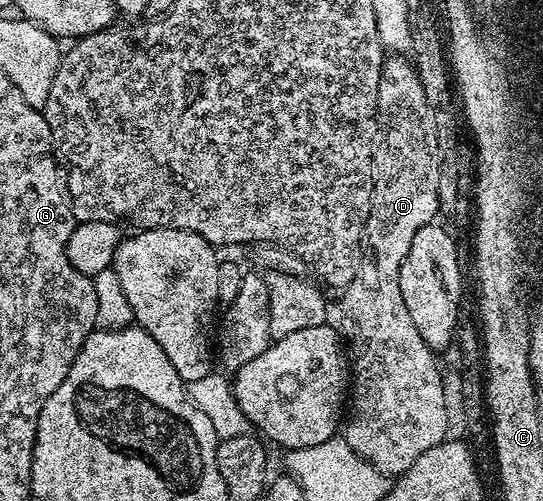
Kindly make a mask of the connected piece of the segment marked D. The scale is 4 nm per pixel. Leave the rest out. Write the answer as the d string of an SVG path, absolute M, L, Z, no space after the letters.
M386 57L385 65L381 67L381 83L379 84L379 96L377 97L377 121L379 123L379 134L383 139L383 150L385 146L385 159L382 162L380 159L379 165L375 170L373 180L373 209L368 220L365 222L365 233L361 243L361 264L357 268L355 280L351 280L351 284L340 291L341 322L339 321L339 330L343 335L344 341L347 343L347 354L351 359L351 393L347 398L347 417L343 422L343 437L346 444L357 453L358 458L363 458L366 462L370 462L376 470L386 476L400 476L404 474L406 470L411 468L411 464L415 464L415 460L419 460L419 456L423 456L423 452L427 452L427 448L435 448L440 442L446 441L447 435L451 430L451 427L446 423L442 371L439 367L437 368L437 362L433 359L436 358L434 351L429 349L428 344L423 340L423 336L419 336L419 328L415 328L415 324L411 320L411 315L407 312L407 304L403 302L403 292L400 288L399 274L401 272L401 265L405 263L405 258L409 254L411 240L415 240L415 234L424 226L430 225L436 219L433 217L439 214L439 207L441 205L439 180L440 170L443 165L443 158L441 158L443 156L442 142L436 132L439 118L438 115L433 115L433 110L429 107L429 98L425 95L426 83L418 73L418 67L412 61L409 61L410 63L404 62L401 58L404 57Z

